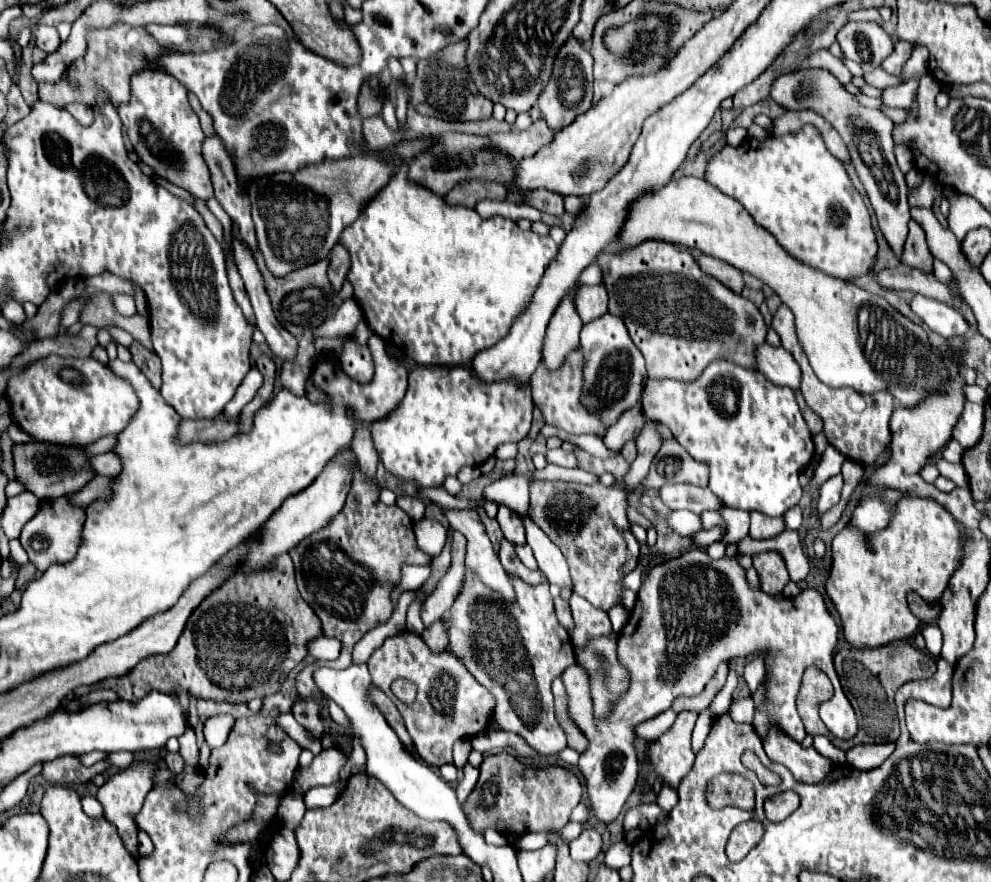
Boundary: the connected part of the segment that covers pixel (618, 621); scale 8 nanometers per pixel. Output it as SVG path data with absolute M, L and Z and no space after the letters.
M616 605L608 611L608 617L612 621L612 629L622 629L628 621L628 611L622 607L622 605Z

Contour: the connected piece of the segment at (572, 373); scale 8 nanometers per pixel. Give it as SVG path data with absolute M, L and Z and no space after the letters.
M578 349L578 353L570 353L570 357L566 359L566 365L558 373L546 373L546 369L542 369L542 361L540 361L540 365L530 381L532 381L534 403L544 413L544 419L548 425L564 429L566 433L572 433L572 435L582 435L582 433L590 433L596 437L606 435L606 427L602 425L602 421L598 421L598 415L582 409L582 405L580 405L580 389L582 389L582 353L580 353L580 349Z

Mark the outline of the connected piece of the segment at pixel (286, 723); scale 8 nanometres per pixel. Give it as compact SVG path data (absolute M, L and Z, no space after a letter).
M288 713L288 715L280 715L280 717L278 717L278 723L280 723L280 727L282 727L302 749L312 751L314 756L317 756L323 750L321 741L310 737L310 733L306 733L306 729L302 729L302 725L298 725L298 723L294 721L294 717L290 717L290 713Z

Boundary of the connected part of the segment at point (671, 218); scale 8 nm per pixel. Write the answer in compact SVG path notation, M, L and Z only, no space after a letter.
M682 177L638 199L638 203L634 203L634 207L630 209L626 225L614 241L612 251L618 253L618 249L626 249L626 245L640 245L646 239L660 239L678 243L686 249L698 249L704 255L722 259L742 273L750 273L772 287L782 303L788 305L796 317L798 339L808 353L814 373L820 377L822 383L830 387L852 387L860 393L888 391L894 395L898 405L902 403L902 407L914 407L918 405L918 399L928 397L930 391L936 391L946 383L946 365L928 343L928 335L920 325L900 315L892 305L888 305L886 299L878 295L872 297L872 293L844 279L814 273L812 269L798 265L798 261L794 261L792 257L786 257L786 253L782 253L782 249L774 245L774 237L770 237L766 229L758 229L758 225L750 221L750 215L746 213L746 209L742 209L742 205L738 205L738 201L726 197L724 193L718 193L718 189L714 189L714 185L706 183L704 179Z

